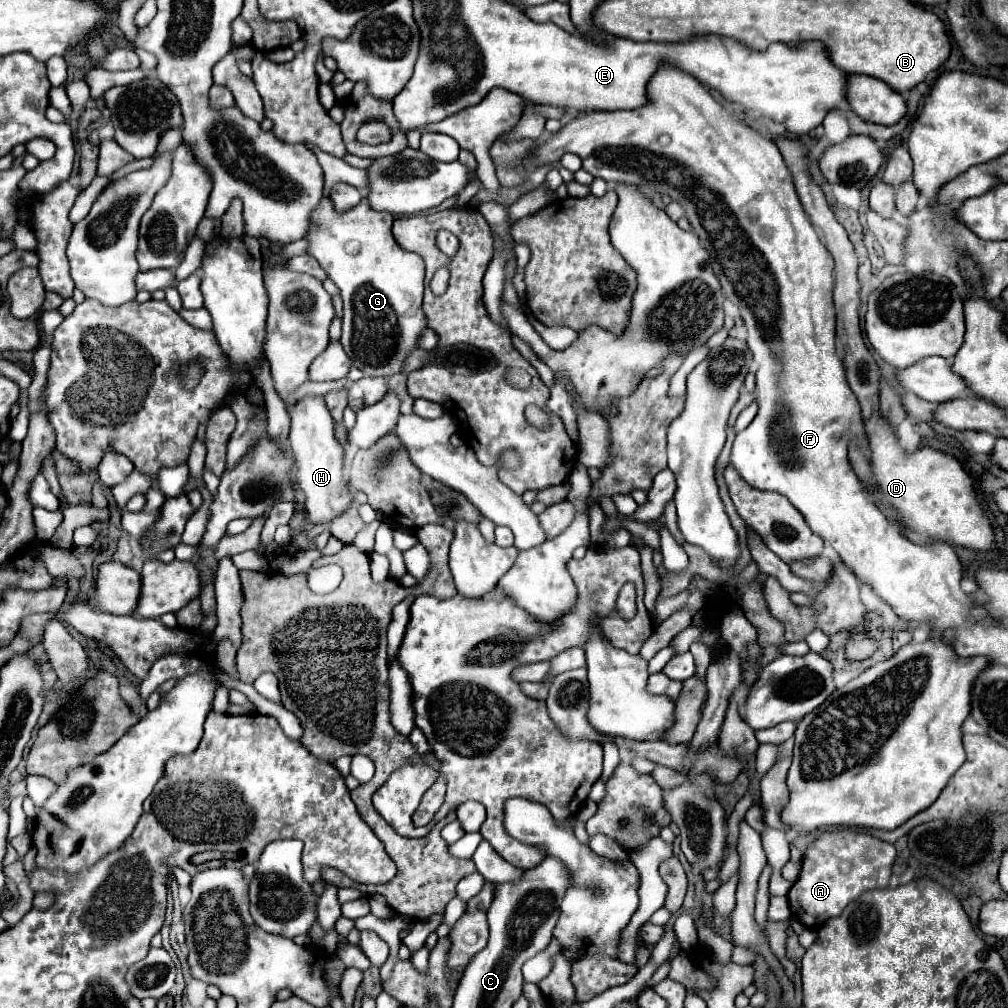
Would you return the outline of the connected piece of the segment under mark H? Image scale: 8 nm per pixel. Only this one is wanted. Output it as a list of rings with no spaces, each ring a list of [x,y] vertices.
[[[306,396],[286,410],[290,416],[290,448],[298,468],[296,478],[300,490],[304,492],[308,516],[314,524],[328,524],[350,504],[348,480],[342,474],[344,450],[334,438],[334,420],[330,412],[326,412],[324,396]]]

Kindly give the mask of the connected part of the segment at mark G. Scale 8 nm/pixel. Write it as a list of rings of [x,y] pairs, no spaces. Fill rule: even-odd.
[[[322,198],[306,234],[310,240],[308,252],[340,290],[344,302],[340,342],[364,376],[388,378],[400,374],[406,356],[418,346],[418,338],[426,328],[422,312],[424,260],[396,244],[392,220],[390,212],[374,210],[366,198],[344,214],[334,210],[330,198]]]

